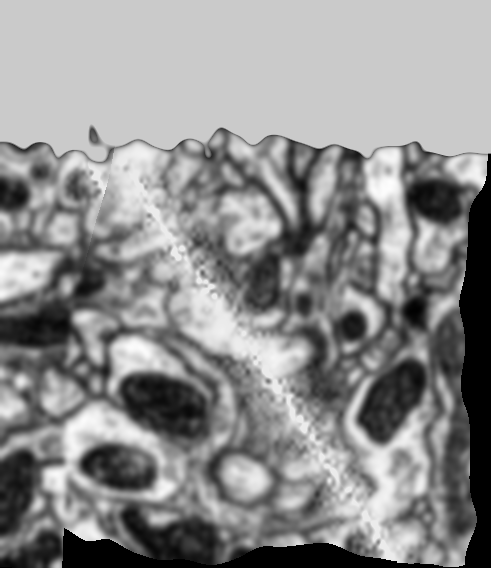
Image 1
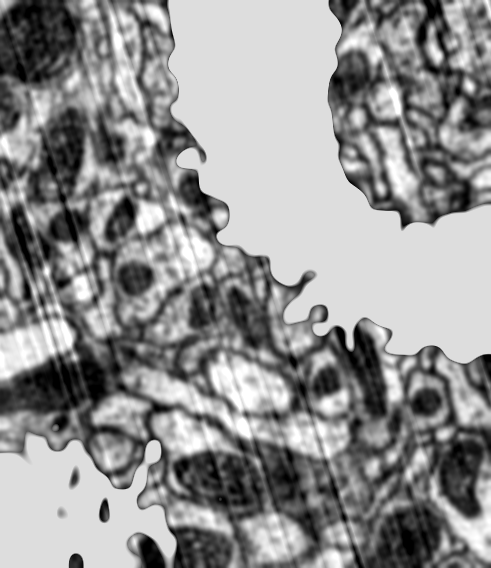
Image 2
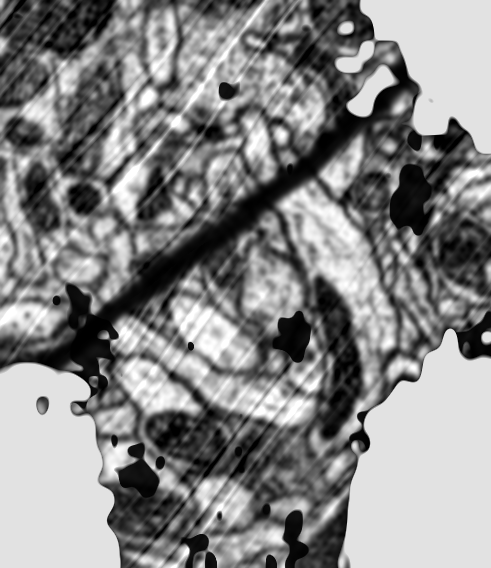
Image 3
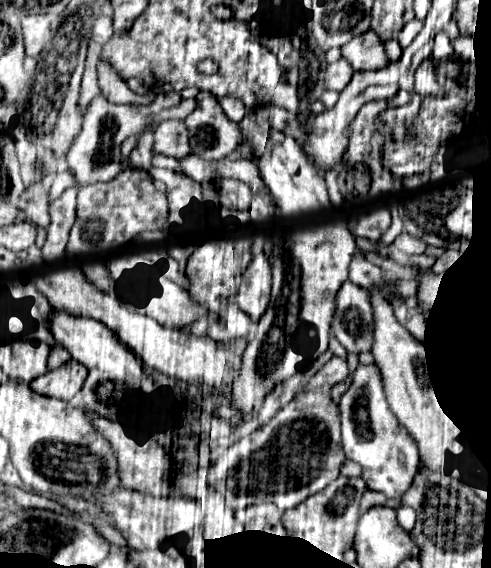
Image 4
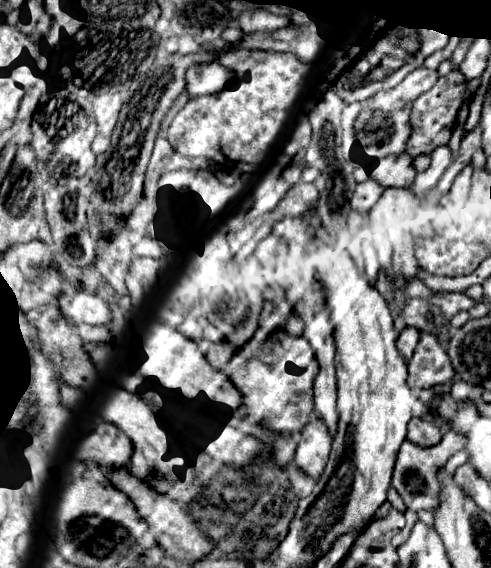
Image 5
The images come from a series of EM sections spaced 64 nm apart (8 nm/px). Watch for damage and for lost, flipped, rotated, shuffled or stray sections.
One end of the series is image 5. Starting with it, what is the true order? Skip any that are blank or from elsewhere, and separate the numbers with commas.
5, 4, 3, 2, 1

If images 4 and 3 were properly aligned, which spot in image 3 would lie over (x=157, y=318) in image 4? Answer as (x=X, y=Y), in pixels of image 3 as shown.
(x=210, y=355)

